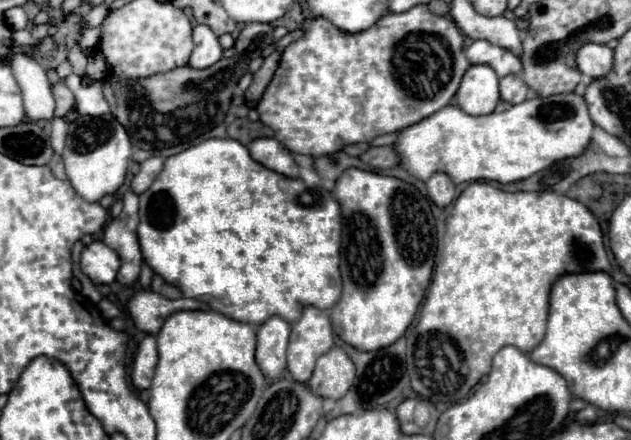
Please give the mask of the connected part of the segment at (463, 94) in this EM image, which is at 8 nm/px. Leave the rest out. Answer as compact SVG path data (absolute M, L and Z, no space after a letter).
M472 65L460 83L456 103L468 115L488 115L500 101L498 77L492 67Z

